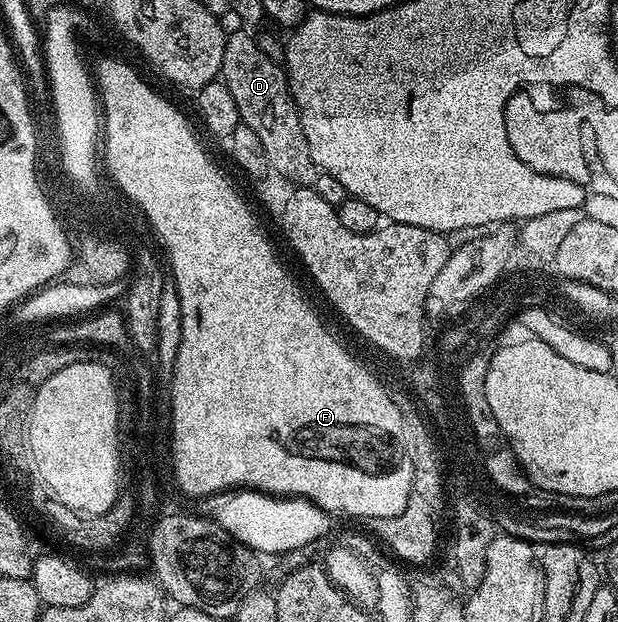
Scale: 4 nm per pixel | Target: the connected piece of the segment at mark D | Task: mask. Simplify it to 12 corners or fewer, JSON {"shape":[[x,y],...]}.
{"shape":[[227,34],[220,79],[270,171],[313,187],[285,70],[253,34]]}

